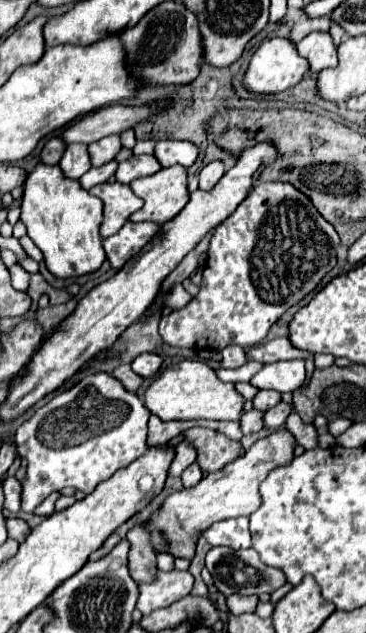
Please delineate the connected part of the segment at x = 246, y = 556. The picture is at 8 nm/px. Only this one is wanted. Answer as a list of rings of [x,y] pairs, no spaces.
[[[213,547],[207,557],[205,557],[205,567],[215,579],[217,589],[229,597],[233,593],[239,595],[261,595],[261,593],[273,593],[275,589],[283,587],[287,583],[283,571],[275,567],[267,567],[255,549],[245,549],[245,551],[231,551],[229,547]]]

